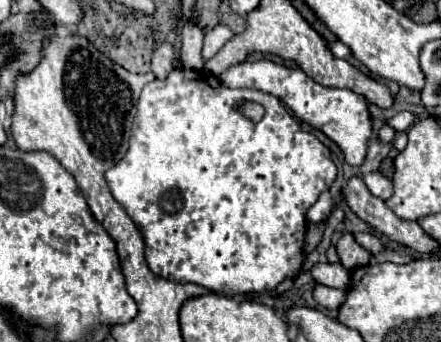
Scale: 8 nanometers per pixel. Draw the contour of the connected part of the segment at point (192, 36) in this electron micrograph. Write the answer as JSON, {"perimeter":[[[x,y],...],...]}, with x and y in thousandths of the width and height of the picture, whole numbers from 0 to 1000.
{"perimeter":[[[424,64],[410,99],[410,178],[415,178],[415,196],[442,202],[442,208],[460,202],[460,167],[456,167],[460,120],[460,91],[438,64]]]}

